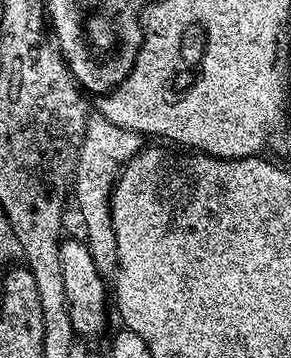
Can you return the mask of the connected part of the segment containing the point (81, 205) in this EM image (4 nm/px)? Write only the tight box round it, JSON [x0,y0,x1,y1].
[74,112,141,280]

